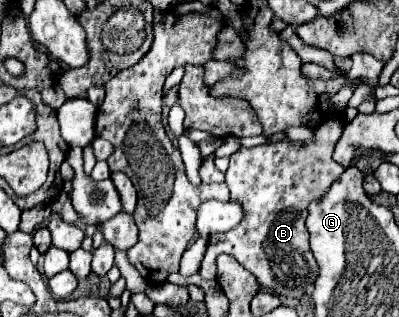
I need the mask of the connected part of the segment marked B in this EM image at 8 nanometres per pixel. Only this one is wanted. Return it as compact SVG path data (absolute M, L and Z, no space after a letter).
M326 120L316 130L316 142L294 142L292 144L288 140L280 140L280 142L256 146L256 148L238 148L230 156L230 166L226 170L226 184L230 188L232 200L234 198L242 200L246 216L236 228L222 232L220 236L212 236L212 240L208 242L206 256L200 264L202 278L206 278L206 280L212 278L212 256L226 252L226 254L232 254L250 274L254 274L258 284L266 292L300 300L302 296L306 296L314 290L314 280L318 276L318 262L316 262L316 258L310 250L310 244L308 244L308 236L310 236L308 228L306 228L308 204L312 200L324 196L330 190L332 182L338 180L340 174L344 172L344 166L340 166L338 162L332 160L334 144L340 140L342 130L344 130L344 126L340 124L340 120Z

